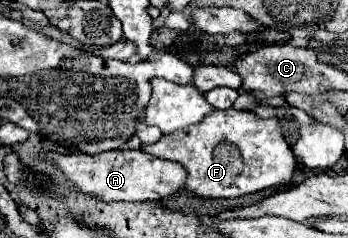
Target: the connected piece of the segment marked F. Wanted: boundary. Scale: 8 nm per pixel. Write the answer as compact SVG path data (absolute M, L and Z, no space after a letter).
M236 109L212 111L210 115L206 115L206 119L202 119L202 123L188 127L186 131L174 131L170 135L162 135L160 141L152 145L142 145L142 149L160 159L182 163L182 167L188 173L184 189L206 199L234 199L234 197L256 193L268 187L290 185L294 169L298 165L290 145L282 137L278 119L260 119L252 111L236 111Z

